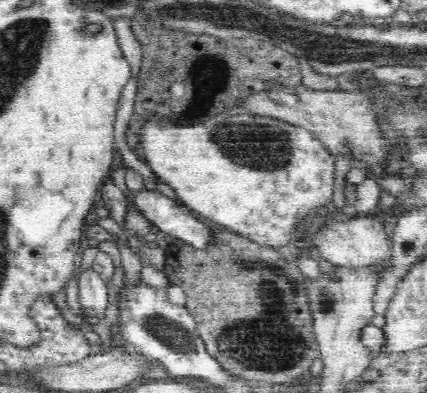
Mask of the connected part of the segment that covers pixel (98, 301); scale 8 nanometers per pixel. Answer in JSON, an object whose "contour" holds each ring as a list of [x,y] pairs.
{"contour":[[[92,268],[84,270],[76,277],[79,288],[79,302],[84,317],[94,321],[104,314],[108,304],[108,289],[100,274]]]}

